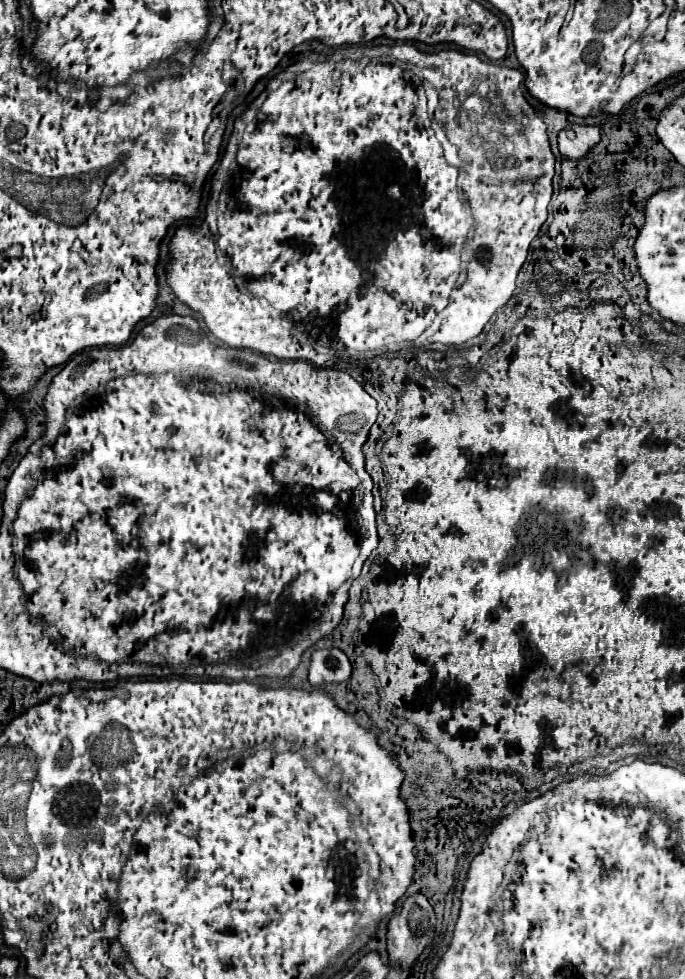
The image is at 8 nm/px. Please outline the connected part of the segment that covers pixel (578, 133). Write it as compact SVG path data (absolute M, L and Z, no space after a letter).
M570 124L558 134L560 154L566 158L582 158L594 144L600 142L598 124Z

